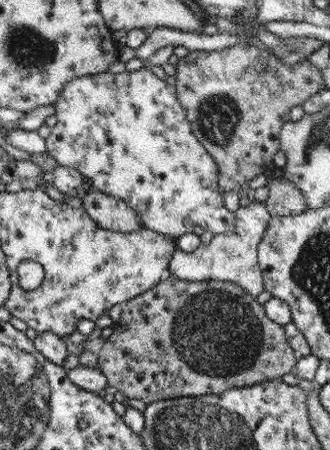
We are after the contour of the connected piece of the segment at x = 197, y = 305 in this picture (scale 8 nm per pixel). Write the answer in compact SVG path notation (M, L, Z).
M166 274L161 282L153 289L139 294L136 298L127 301L122 305L121 318L114 322L110 330L105 334L104 344L98 353L96 367L106 376L109 391L123 393L127 399L139 399L149 405L153 402L178 397L189 397L195 395L220 394L227 390L246 388L265 380L273 380L291 372L291 368L298 361L293 347L287 341L284 328L272 322L265 314L264 307L259 304L257 298L251 297L237 284L223 281L190 282Z

